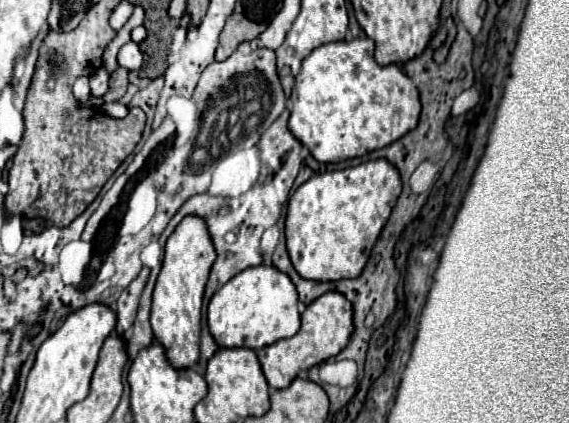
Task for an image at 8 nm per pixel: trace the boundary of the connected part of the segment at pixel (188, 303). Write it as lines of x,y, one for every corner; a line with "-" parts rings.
186,216
164,248
164,264
156,280
154,300
152,300
152,314
150,324
154,338
168,350
168,362
176,366
176,370
186,370
198,362
200,350
200,318
202,318
202,296
204,286
210,274
210,266
216,260
216,252
206,228
206,222
198,216

